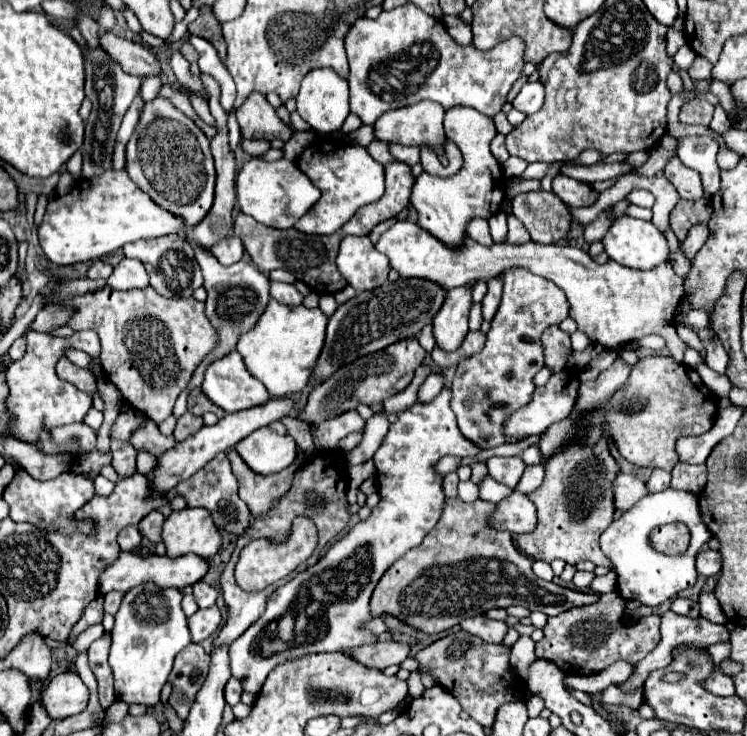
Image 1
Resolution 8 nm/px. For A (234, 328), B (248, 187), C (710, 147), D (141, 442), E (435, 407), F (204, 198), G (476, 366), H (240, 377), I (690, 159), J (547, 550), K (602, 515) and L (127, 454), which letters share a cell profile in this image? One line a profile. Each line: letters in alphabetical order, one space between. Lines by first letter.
A
B
C I
D
E
F
G
H
J K
L

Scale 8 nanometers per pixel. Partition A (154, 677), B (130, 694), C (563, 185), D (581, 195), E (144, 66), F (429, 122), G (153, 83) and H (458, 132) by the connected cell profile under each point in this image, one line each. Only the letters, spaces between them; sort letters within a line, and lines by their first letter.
A B
C D
E
F
G
H

